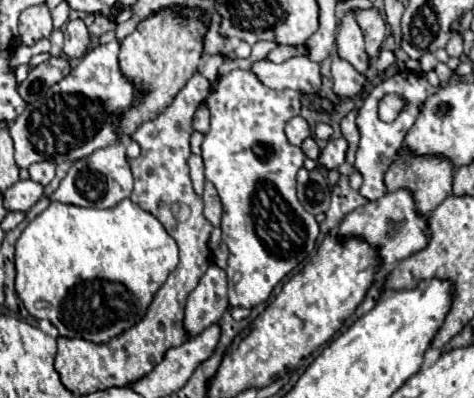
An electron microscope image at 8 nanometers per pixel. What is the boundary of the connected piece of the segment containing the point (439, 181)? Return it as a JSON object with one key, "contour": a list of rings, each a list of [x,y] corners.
{"contour":[[[399,154],[385,174],[385,186],[389,192],[395,192],[399,188],[407,188],[415,196],[415,206],[419,208],[419,212],[423,212],[423,216],[429,216],[451,194],[453,170],[455,170],[455,166],[443,156]]]}

